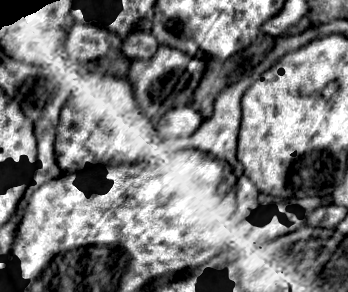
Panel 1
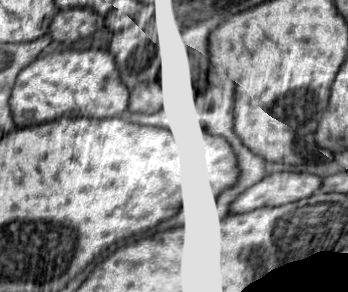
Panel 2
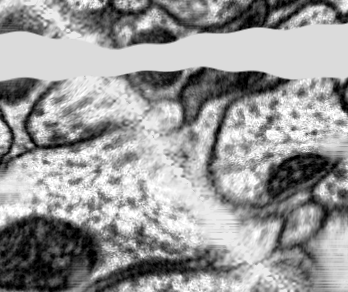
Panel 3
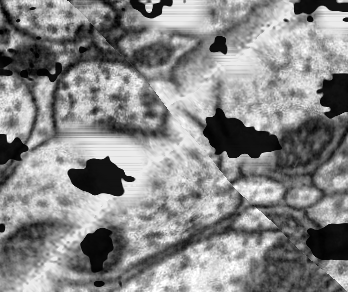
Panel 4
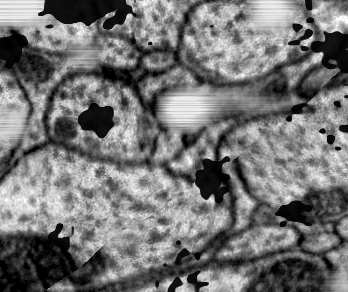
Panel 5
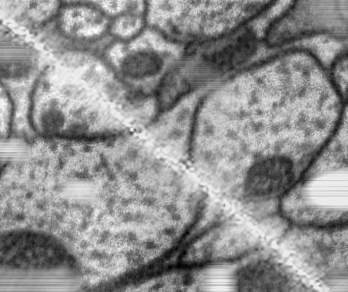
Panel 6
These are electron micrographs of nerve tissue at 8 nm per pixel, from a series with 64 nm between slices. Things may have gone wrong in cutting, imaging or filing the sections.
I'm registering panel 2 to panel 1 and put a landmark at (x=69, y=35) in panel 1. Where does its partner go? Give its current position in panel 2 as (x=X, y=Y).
(x=50, y=23)

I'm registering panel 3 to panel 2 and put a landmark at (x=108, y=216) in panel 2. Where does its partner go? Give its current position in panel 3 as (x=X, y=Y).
(x=141, y=233)

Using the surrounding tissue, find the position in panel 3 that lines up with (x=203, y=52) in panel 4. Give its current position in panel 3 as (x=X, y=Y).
(x=209, y=79)

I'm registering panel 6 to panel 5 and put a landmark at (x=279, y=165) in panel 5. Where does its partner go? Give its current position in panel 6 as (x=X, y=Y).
(x=231, y=135)

